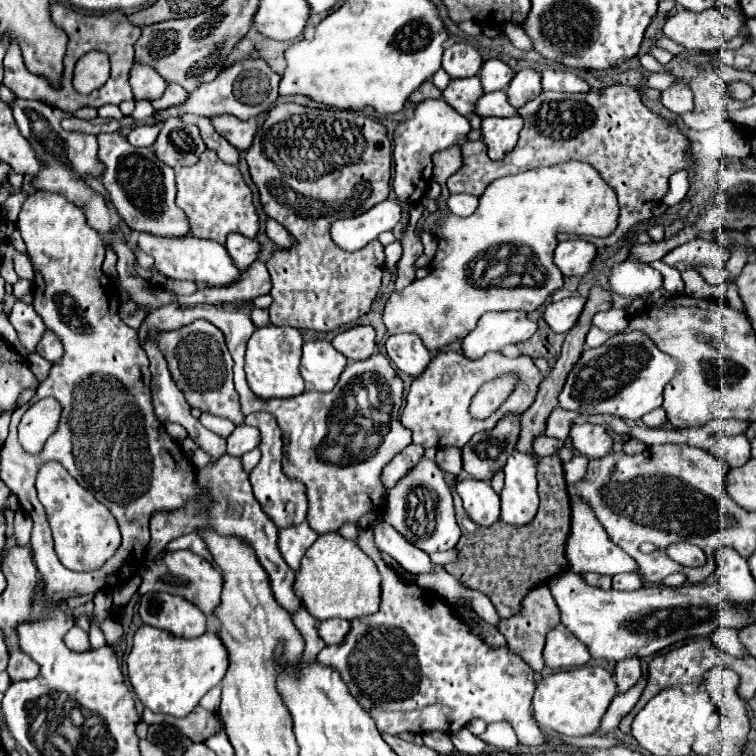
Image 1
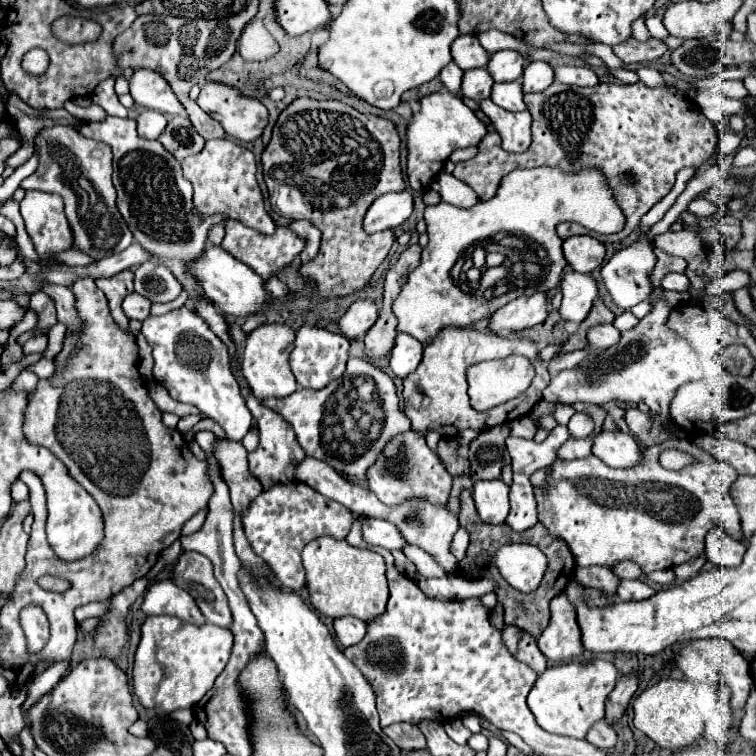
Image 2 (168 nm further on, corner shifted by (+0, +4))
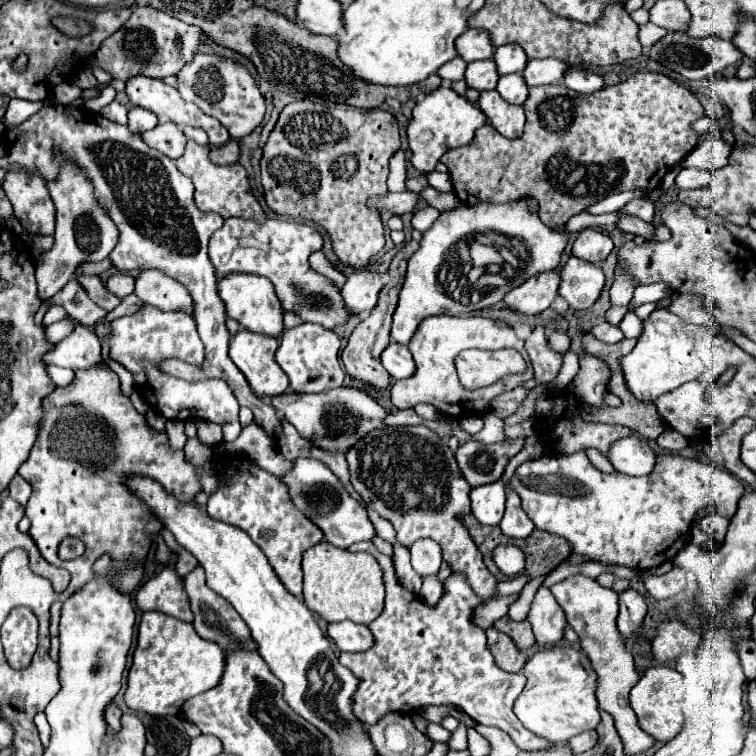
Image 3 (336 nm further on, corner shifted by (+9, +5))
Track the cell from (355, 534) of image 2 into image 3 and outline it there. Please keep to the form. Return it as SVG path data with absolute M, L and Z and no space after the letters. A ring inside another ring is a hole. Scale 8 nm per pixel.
M371 542L353 544L349 550L365 550L377 558L387 590L383 612L369 624L375 638L373 646L365 652L343 652L339 656L339 662L361 678L355 694L355 716L363 724L375 724L387 712L413 712L431 704L451 704L467 712L479 724L505 730L525 752L539 752L555 746L527 730L513 714L513 702L523 692L527 678L495 666L487 648L485 630L473 622L473 610L483 604L483 600L475 594L465 574L453 572L445 580L439 602L429 606L397 582L391 558L381 554Z

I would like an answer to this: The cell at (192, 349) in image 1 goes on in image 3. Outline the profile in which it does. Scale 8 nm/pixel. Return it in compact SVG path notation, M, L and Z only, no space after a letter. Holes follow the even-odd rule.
M145 306L133 316L123 316L111 322L113 336L111 356L133 372L137 390L143 398L157 408L167 420L209 420L223 428L225 442L233 442L241 434L239 424L239 402L233 398L229 386L219 378L207 378L189 382L159 370L159 364L169 358L177 358L189 364L203 364L205 350L195 330L195 320L185 312L161 312L153 306Z

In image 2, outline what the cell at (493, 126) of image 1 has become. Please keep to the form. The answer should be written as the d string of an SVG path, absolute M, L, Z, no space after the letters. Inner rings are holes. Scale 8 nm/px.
M484 99L480 103L480 107L492 121L494 129L500 133L504 151L520 153L530 145L532 115L528 111L520 111L520 113L504 111L502 107L496 107L496 103L492 103L492 99Z

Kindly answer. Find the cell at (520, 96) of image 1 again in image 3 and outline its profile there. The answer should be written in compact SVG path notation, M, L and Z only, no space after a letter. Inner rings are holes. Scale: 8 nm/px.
M555 58L545 60L529 60L523 78L527 86L543 86L543 84L561 84L563 70L567 70L567 64Z

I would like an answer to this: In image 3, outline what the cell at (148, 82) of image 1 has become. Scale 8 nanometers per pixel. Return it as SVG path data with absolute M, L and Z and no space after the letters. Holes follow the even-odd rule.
M137 74L137 76L133 76L133 78L127 80L127 88L125 88L125 92L127 92L129 102L131 102L133 106L147 108L147 110L155 112L157 116L165 116L165 118L169 118L171 122L175 122L175 124L179 124L179 126L183 126L183 124L191 124L191 126L199 126L199 128L203 128L203 130L209 134L209 142L211 142L213 146L225 144L225 142L229 140L229 132L221 126L219 120L215 120L215 118L203 114L195 104L185 102L185 100L181 98L181 94L177 92L177 88L167 86L163 80L155 80L155 78L147 78L147 76L143 76L143 74Z

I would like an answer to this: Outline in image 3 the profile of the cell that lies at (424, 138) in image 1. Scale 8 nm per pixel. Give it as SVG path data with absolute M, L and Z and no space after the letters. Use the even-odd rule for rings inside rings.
M449 84L439 86L413 108L413 118L407 128L407 138L411 148L411 166L421 174L433 172L445 152L469 144L473 140L475 130L485 124L487 124L487 116L481 112L479 106L461 98Z

